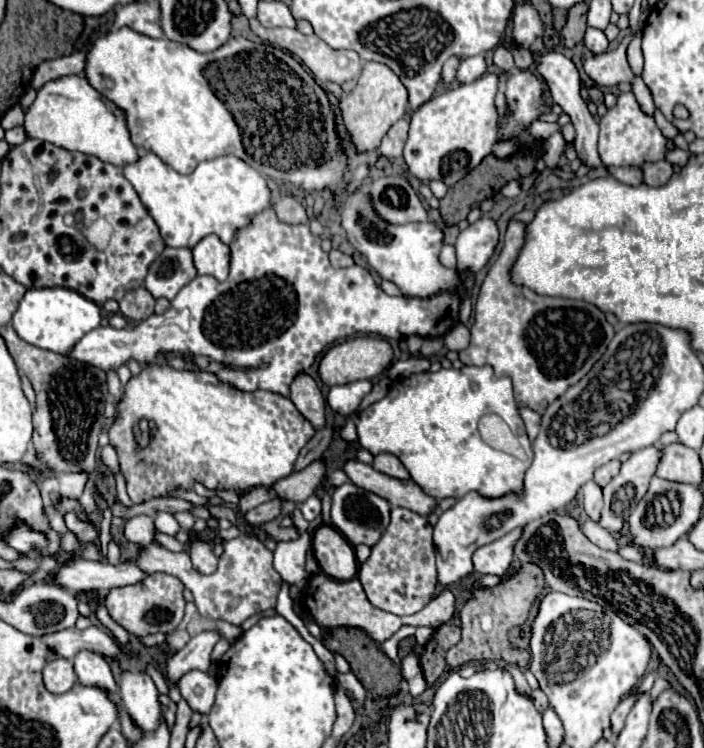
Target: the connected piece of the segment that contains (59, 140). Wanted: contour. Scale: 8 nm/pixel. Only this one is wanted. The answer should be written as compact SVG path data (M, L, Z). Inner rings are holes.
M84 74L62 76L46 82L24 114L24 130L28 138L38 138L70 152L78 150L114 166L126 166L138 160L138 150L130 142L122 110L96 92L86 82Z

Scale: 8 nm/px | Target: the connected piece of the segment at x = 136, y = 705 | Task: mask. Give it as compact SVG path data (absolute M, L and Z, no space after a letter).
M124 670L118 680L122 704L144 732L154 732L160 722L158 690L146 672Z

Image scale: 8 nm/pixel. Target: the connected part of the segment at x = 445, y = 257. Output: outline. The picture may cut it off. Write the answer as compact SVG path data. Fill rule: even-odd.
M444 244L444 246L442 246L442 252L440 252L440 262L442 262L446 268L454 268L454 266L456 266L454 246L448 246L448 244Z

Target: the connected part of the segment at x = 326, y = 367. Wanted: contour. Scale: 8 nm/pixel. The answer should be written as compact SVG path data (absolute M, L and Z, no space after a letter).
M362 336L362 338L350 338L342 344L336 344L328 348L328 352L322 356L318 364L318 376L326 386L336 386L336 384L350 384L356 380L370 380L384 372L392 362L392 348L386 340L382 338L372 338L372 336Z

